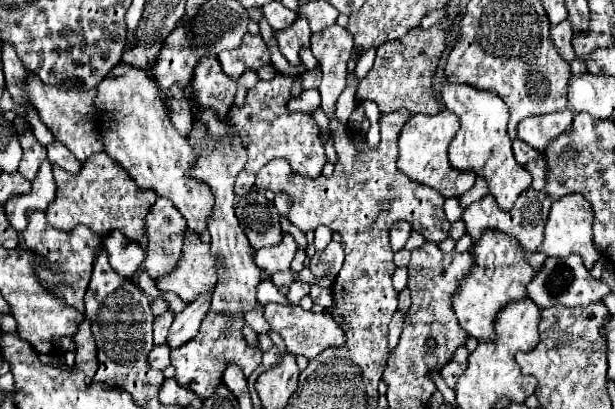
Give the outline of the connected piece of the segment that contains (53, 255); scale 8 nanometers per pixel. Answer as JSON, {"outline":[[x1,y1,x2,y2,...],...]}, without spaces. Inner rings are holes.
{"outline":[[29,212,27,214,27,228,23,230,23,240,27,248,45,258,47,266,35,266,35,274,39,276,39,282,45,290,53,292,55,296,63,298,65,304,71,308,85,312,83,306,83,296,89,286,91,270,93,270,93,260,95,260,95,248,101,244,97,236,91,234,87,228,75,228,75,232,63,232,63,230,53,230,53,226,45,220,43,212]]}

